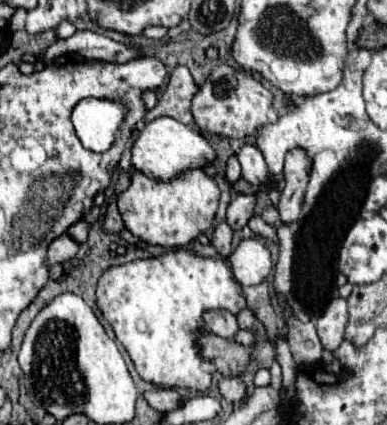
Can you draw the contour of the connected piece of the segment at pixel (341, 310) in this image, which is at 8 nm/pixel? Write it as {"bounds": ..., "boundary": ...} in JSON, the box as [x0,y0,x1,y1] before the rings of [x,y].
{"bounds":[317,294,349,352],"boundary":[[[333,294],[327,308],[317,318],[317,332],[319,332],[321,344],[323,344],[325,350],[333,352],[343,342],[347,322],[349,322],[347,300],[341,298],[339,294]]]}

